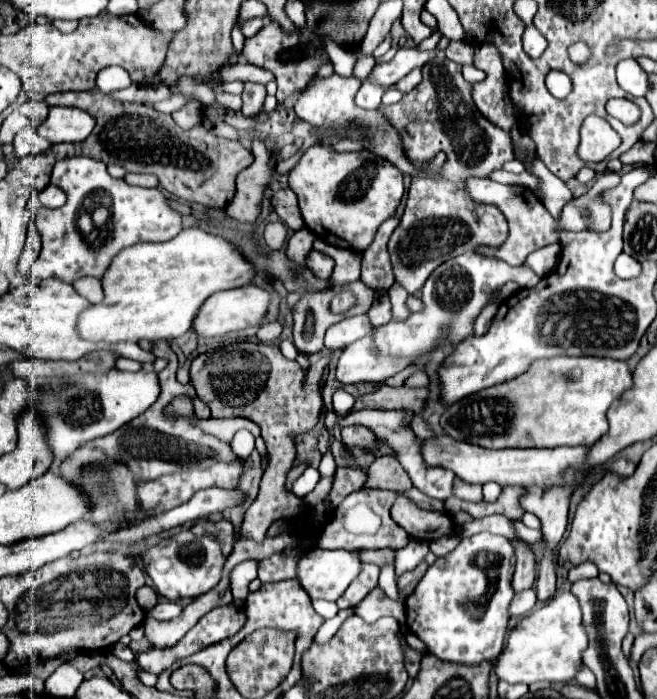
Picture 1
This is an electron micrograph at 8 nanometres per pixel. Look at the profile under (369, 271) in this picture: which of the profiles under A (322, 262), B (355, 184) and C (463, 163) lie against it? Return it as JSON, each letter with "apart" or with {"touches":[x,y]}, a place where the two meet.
{"A":"apart","B":{"touches":[377,231]},"C":{"touches":[389,253]}}

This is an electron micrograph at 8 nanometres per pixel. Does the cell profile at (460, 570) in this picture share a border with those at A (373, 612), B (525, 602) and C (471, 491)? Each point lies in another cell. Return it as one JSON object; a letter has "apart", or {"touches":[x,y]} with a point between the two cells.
{"A":{"touches":[405,614]},"B":{"touches":[508,608]},"C":"apart"}

